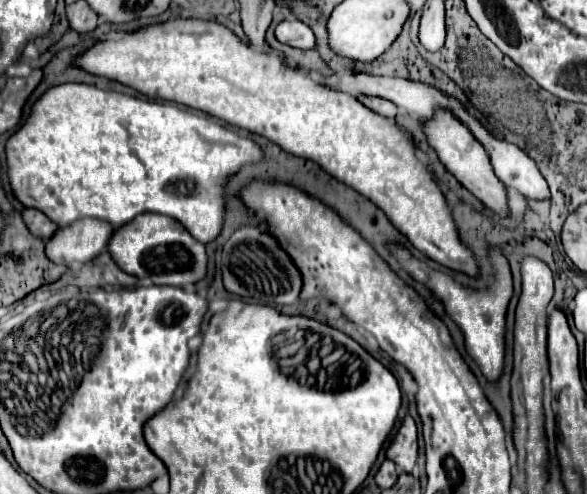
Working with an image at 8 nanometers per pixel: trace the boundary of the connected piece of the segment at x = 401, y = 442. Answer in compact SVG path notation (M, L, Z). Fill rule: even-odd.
M407 415L387 447L387 457L399 465L401 471L411 473L417 461L417 425L411 415Z

